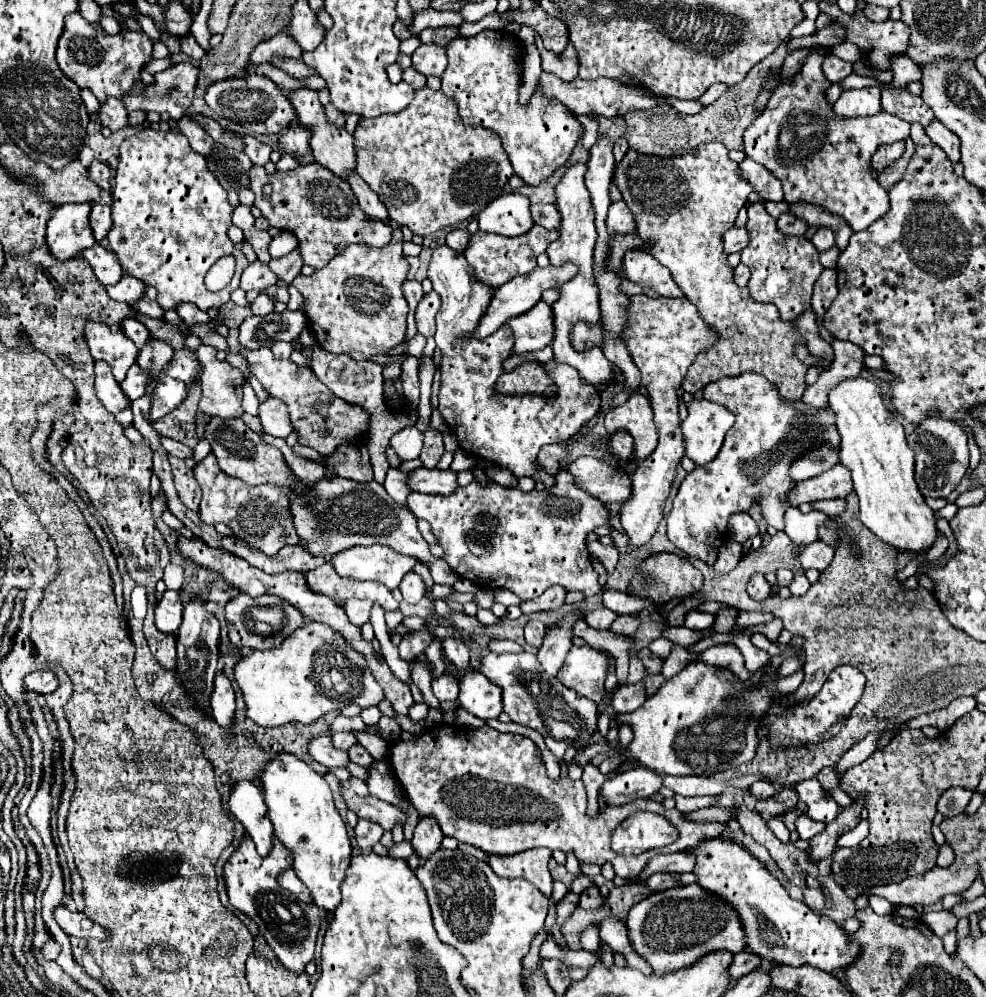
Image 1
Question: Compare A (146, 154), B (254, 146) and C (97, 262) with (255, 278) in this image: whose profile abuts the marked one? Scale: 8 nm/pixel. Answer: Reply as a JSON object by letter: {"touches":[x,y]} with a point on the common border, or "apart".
{"A":{"touches":[240,275]},"B":"apart","C":"apart"}

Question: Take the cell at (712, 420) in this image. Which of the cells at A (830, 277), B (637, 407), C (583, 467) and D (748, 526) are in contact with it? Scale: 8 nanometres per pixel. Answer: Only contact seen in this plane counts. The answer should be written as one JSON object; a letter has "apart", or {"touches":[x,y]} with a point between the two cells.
{"A":"apart","B":"apart","C":"apart","D":"apart"}

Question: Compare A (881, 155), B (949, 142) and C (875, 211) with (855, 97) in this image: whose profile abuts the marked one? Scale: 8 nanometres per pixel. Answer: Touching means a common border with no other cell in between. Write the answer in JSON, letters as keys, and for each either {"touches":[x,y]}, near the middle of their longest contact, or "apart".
{"A":"apart","B":"apart","C":{"touches":[852,117]}}

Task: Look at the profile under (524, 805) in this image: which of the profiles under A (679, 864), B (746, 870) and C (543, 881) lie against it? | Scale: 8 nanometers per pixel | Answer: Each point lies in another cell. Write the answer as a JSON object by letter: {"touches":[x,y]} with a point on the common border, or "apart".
{"A":{"touches":[655,855]},"B":{"touches":[704,838]},"C":{"touches":[520,853]}}

